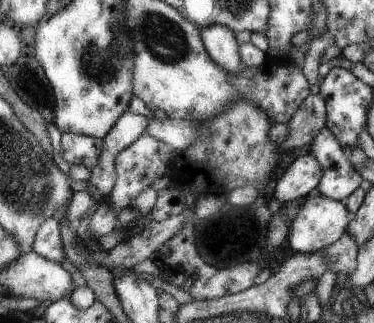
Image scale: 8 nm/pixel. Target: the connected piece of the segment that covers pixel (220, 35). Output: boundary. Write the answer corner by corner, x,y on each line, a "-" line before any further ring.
212,25
200,29
203,45
209,57
231,75
237,75
243,70
243,62
239,54
239,44
236,43
235,34
222,25

